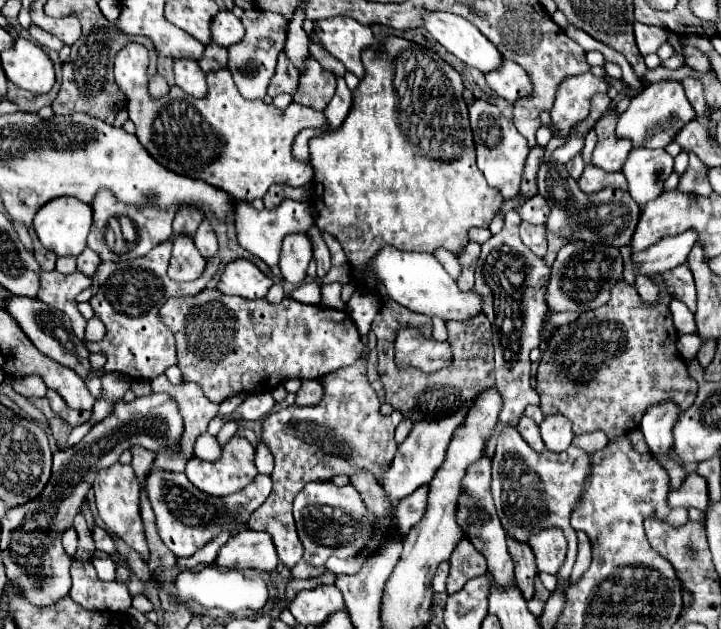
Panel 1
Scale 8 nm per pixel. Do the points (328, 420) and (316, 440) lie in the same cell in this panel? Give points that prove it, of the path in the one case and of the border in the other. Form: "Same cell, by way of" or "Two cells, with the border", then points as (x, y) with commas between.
Same cell, by way of (321, 431)

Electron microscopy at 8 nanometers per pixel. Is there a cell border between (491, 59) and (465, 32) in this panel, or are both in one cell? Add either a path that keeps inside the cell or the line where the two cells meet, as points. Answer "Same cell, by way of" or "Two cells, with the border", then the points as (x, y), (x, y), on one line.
Same cell, by way of (474, 50)

